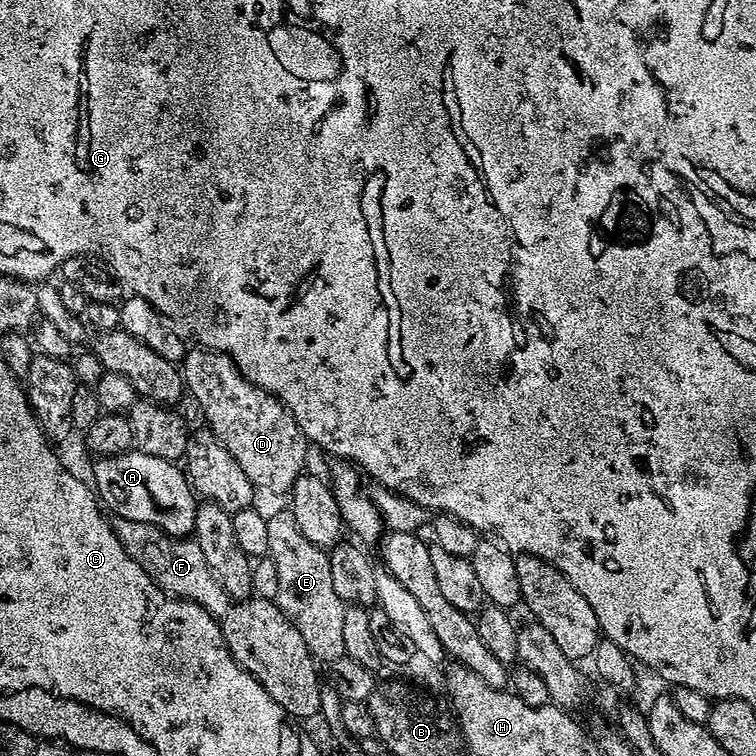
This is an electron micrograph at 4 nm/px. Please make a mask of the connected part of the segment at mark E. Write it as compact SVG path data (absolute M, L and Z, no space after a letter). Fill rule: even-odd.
M290 510L271 513L268 516L268 529L268 556L276 571L276 604L298 628L298 634L302 634L313 659L321 665L331 666L344 656L342 618L346 605L338 598L338 594L334 594L328 552L306 539L306 534L298 530L298 522L294 522L294 514Z

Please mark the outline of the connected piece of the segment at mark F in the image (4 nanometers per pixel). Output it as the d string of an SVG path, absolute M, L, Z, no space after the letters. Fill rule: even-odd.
M115 516L111 521L113 530L118 534L131 560L138 562L164 592L177 599L193 601L219 620L229 612L232 599L221 581L210 570L202 548L198 546L195 539L166 538L164 532L158 527L150 526L146 522L124 519L121 516Z

